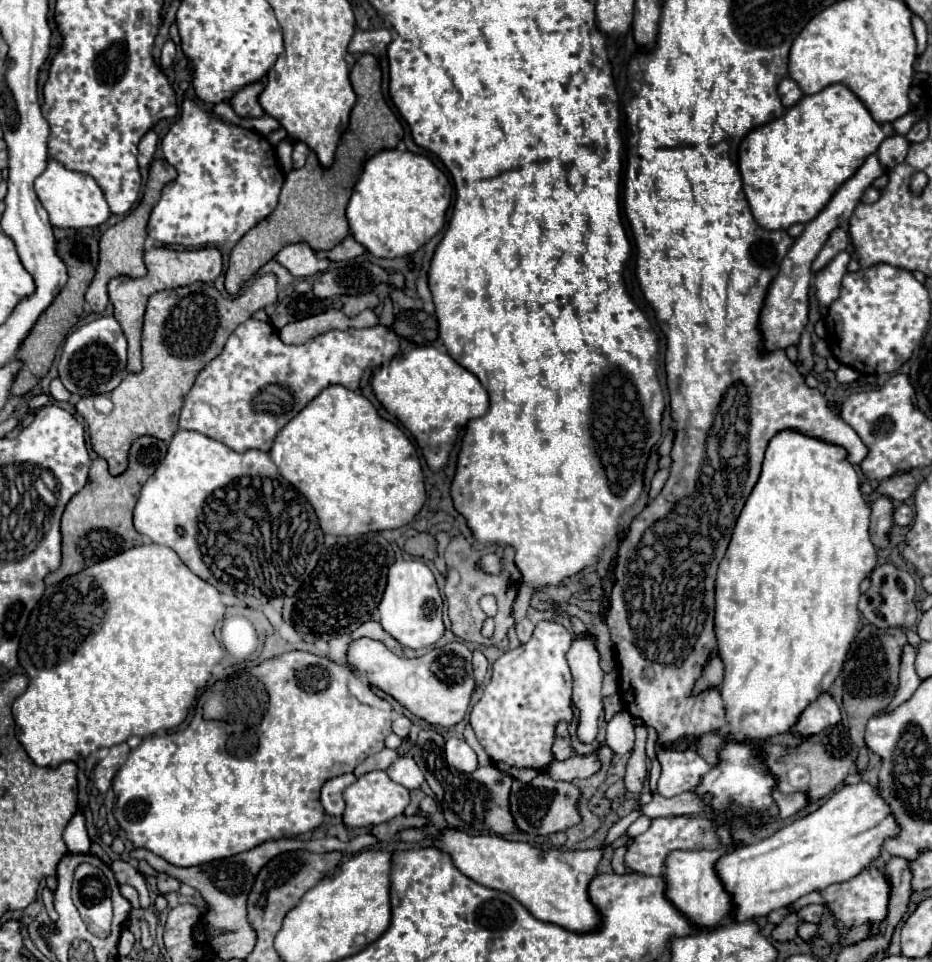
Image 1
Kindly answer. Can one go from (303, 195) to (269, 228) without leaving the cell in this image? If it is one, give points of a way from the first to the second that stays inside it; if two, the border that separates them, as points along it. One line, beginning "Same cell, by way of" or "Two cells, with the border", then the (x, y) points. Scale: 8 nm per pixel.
Same cell, by way of (292, 218)

